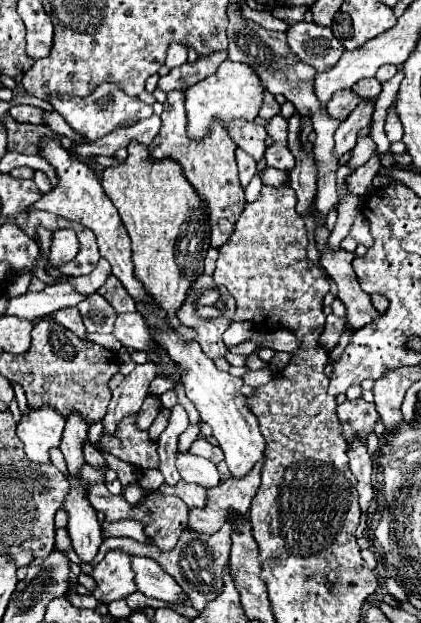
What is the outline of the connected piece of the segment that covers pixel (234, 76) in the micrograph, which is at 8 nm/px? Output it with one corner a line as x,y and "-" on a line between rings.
225,60
215,74
207,76
205,80
189,86
185,90
185,108
187,108
187,134
191,140
203,140
211,132
213,122
221,122
225,128
235,120
255,120
261,100
263,100
263,86
257,74
241,62

